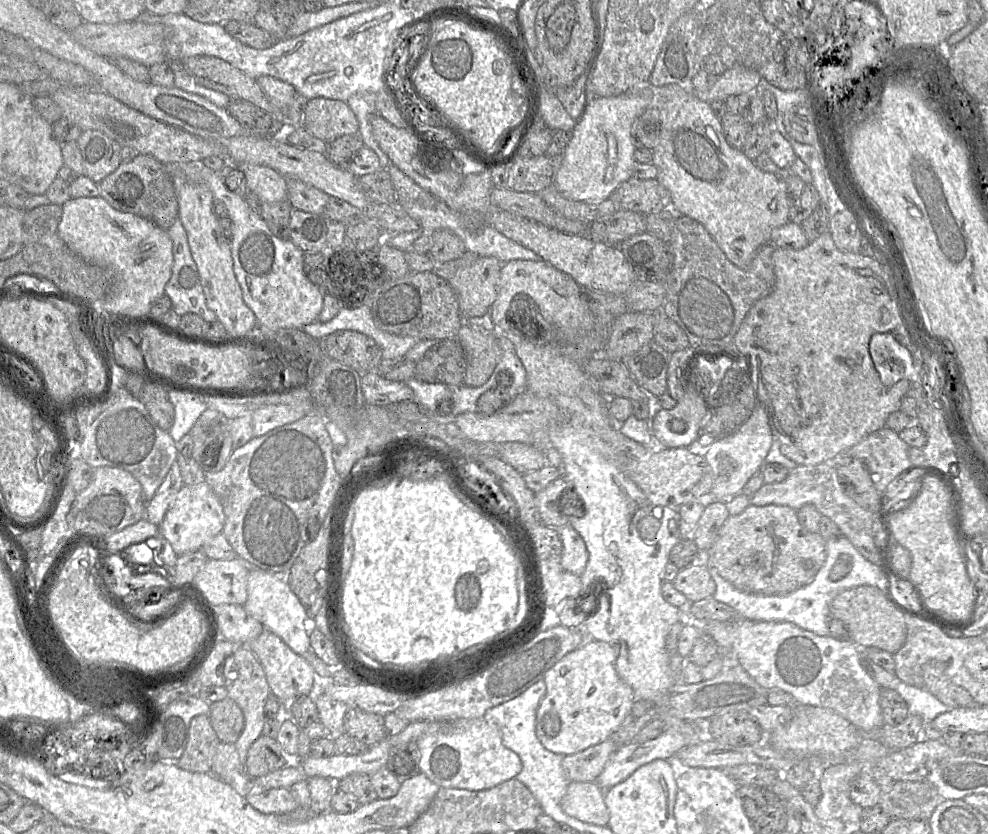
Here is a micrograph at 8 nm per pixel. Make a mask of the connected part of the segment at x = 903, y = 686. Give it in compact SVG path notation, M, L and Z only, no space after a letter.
M901 681L896 691L907 703L909 715L917 715L922 718L922 739L942 739L943 733L934 729L932 722L938 715L948 712L951 708L925 688L911 686Z

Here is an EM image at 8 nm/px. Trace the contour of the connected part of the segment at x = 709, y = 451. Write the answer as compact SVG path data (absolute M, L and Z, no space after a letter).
M757 403L748 420L733 434L715 439L705 450L704 458L713 474L711 489L713 501L726 501L742 490L757 471L762 471L764 460L770 450L773 434L766 409Z

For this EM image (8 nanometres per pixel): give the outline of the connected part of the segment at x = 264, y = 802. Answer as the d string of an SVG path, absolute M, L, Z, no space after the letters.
M272 788L257 795L245 796L247 802L263 814L284 814L300 807L287 788Z

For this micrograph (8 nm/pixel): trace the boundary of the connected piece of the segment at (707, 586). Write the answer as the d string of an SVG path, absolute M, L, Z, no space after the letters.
M689 565L679 569L672 583L675 589L685 595L689 603L711 597L716 590L707 565Z

